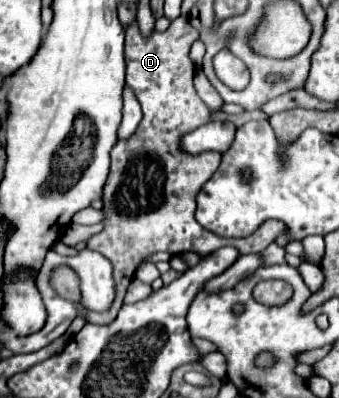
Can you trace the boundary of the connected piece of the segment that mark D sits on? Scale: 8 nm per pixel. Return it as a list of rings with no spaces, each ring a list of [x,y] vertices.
[[[179,16],[163,34],[153,32],[151,38],[143,38],[137,24],[127,28],[127,84],[135,90],[135,96],[141,102],[143,120],[131,138],[119,140],[111,150],[111,172],[103,186],[105,228],[87,242],[87,248],[97,250],[111,260],[117,296],[103,314],[89,312],[87,322],[113,322],[123,304],[127,284],[133,280],[141,260],[151,254],[149,246],[155,246],[155,252],[163,250],[169,254],[195,252],[199,256],[209,256],[223,246],[235,246],[241,254],[259,254],[285,232],[285,224],[279,220],[265,220],[265,224],[261,224],[257,232],[247,238],[221,238],[201,228],[201,224],[195,220],[197,192],[221,164],[221,154],[217,152],[187,156],[179,150],[181,136],[199,128],[201,124],[207,124],[211,116],[211,110],[203,104],[193,86],[195,64],[189,58],[189,50],[197,38],[199,32],[189,24],[187,16]]]

